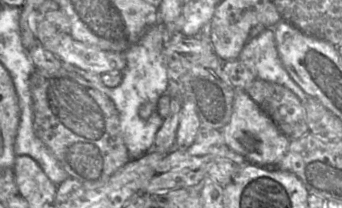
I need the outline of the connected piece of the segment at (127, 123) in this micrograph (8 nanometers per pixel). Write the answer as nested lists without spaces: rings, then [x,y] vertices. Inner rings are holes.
[[[160,21],[149,27],[137,43],[125,52],[127,64],[122,71],[122,82],[115,88],[105,86],[100,75],[62,62],[63,69],[77,73],[114,103],[119,114],[120,131],[130,160],[138,159],[153,149],[156,133],[164,121],[157,112],[157,102],[162,95],[167,93],[168,88],[168,75],[162,50],[170,35],[170,31]],[[144,103],[152,104],[152,114],[146,120],[139,115],[139,107]]]

